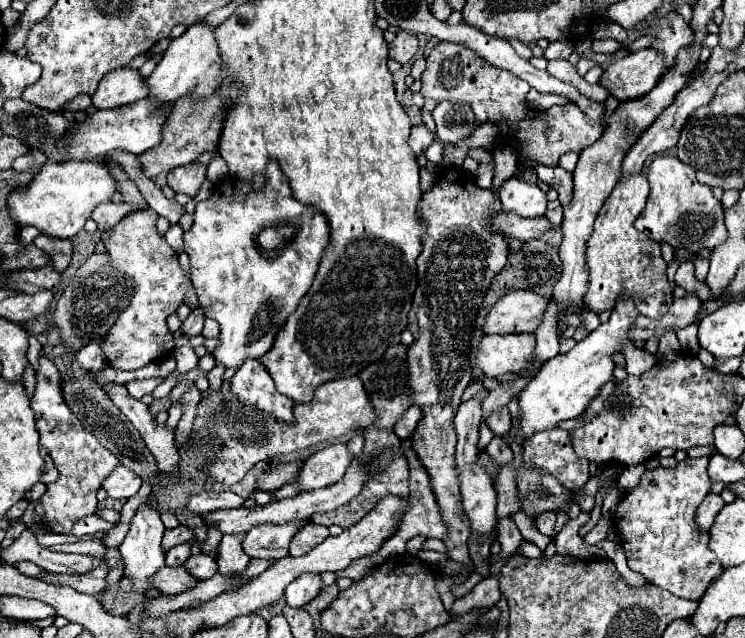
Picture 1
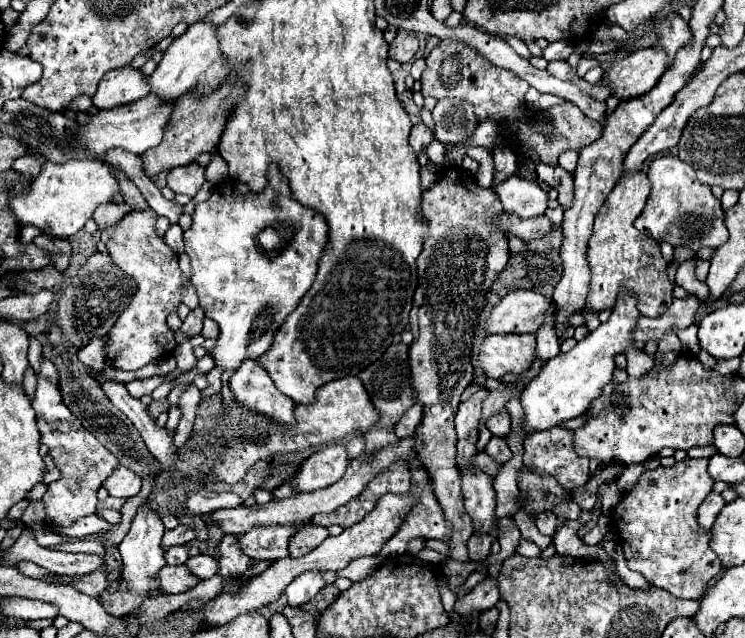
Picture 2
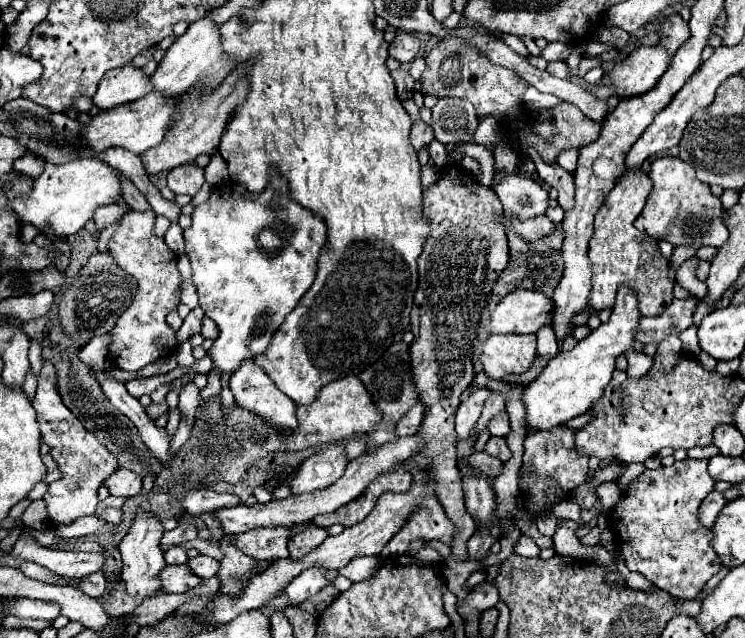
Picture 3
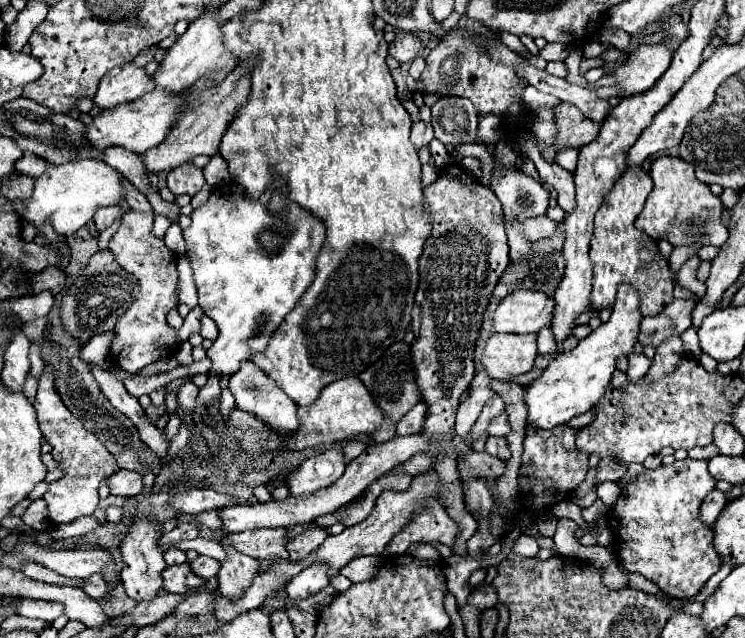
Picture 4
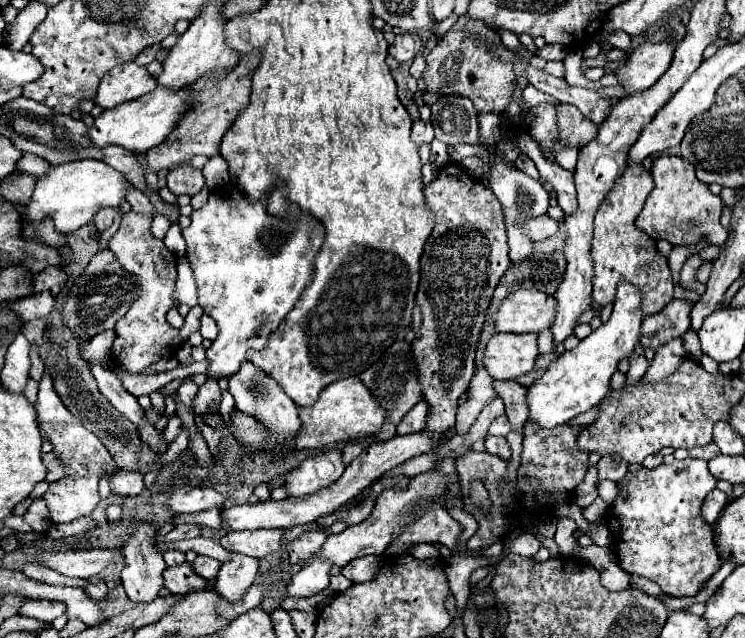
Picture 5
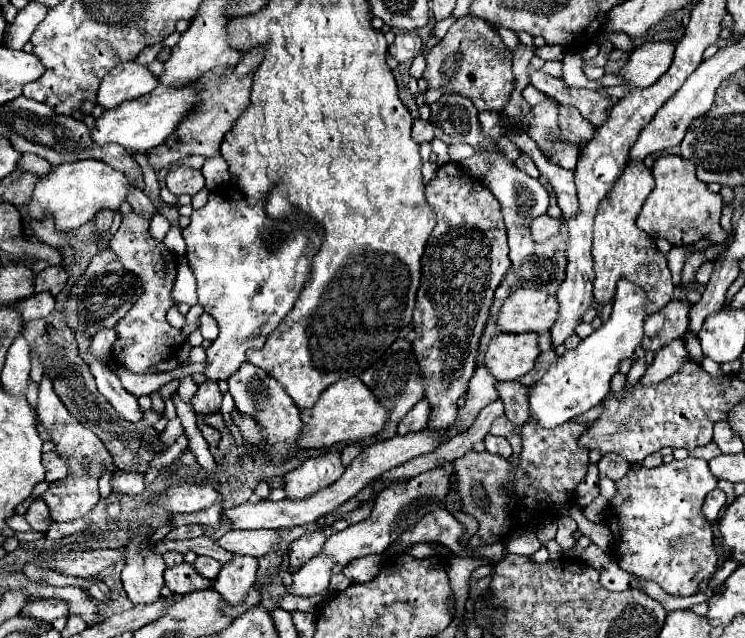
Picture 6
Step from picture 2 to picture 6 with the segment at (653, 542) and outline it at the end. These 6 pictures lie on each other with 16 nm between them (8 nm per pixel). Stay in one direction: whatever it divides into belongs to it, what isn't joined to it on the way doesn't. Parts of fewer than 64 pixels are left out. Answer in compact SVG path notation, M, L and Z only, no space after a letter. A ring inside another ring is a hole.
M698 458L674 460L674 462L670 462L670 464L660 464L658 468L640 466L638 470L630 470L622 480L618 480L618 482L616 482L618 492L616 492L616 496L614 496L612 504L610 504L610 514L608 514L608 526L610 526L612 534L614 534L614 542L612 542L610 550L612 550L614 558L618 560L618 566L620 566L622 570L634 574L634 576L642 576L642 578L646 578L646 580L652 580L652 582L660 584L660 588L662 588L664 592L672 594L672 596L692 596L692 594L696 594L696 592L698 592L698 586L702 584L702 580L706 580L708 576L712 576L712 574L718 570L718 554L714 552L714 544L712 544L712 538L714 538L714 536L712 536L712 528L710 528L710 524L704 520L704 516L702 516L702 502L704 502L706 494L716 488L716 482L718 482L718 480L716 480L716 476L712 476L712 472L710 472L710 468L708 468L708 462L698 460Z

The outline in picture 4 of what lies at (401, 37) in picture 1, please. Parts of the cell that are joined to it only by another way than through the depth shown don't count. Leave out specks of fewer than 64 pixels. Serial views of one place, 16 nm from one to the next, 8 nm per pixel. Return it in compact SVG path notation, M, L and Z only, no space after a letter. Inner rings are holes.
M398 32L394 42L390 44L390 56L398 62L410 62L416 58L420 50L420 38L410 32Z

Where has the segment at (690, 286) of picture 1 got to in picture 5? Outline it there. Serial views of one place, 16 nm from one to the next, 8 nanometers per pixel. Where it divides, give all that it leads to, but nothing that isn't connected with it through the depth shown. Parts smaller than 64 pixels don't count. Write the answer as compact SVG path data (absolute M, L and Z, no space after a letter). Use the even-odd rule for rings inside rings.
M694 254L684 262L684 266L680 270L680 286L696 292L698 296L702 296L702 292L706 290L706 286L696 280L696 270L698 270L700 264L702 264L702 258L698 254Z

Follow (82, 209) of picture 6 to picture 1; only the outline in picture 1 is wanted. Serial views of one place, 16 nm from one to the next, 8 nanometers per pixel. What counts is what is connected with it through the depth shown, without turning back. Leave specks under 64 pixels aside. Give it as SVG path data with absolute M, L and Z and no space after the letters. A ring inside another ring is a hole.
M46 162L42 170L34 176L34 180L10 192L8 208L12 220L22 226L34 226L46 236L54 238L72 238L84 228L84 222L90 218L92 208L100 202L108 202L110 196L116 192L116 182L108 174L106 164L92 164L84 162Z

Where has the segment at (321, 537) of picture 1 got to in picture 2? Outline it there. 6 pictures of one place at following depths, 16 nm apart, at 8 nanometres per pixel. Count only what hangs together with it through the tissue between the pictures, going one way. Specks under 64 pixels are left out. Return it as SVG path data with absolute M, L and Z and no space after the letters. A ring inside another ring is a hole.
M308 522L300 532L294 534L294 538L290 540L290 556L298 558L308 554L312 548L316 548L318 544L322 544L328 536L328 528L324 526L316 526L312 522Z

